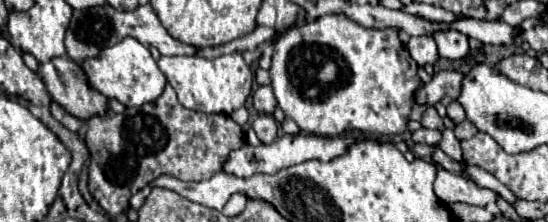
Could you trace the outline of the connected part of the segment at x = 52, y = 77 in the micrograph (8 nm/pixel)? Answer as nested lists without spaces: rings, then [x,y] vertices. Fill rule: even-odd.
[[[56,57],[42,63],[40,77],[46,83],[52,99],[60,103],[72,117],[88,121],[94,115],[108,113],[108,99],[86,83],[82,69],[74,61]]]

